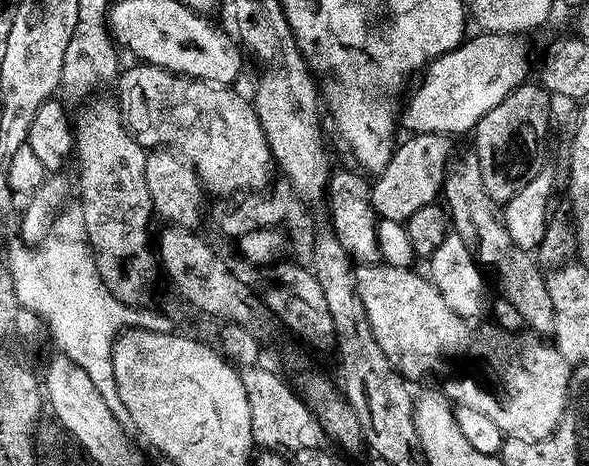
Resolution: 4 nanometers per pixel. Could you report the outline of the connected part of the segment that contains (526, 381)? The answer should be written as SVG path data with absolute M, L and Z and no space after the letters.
M387 261L365 263L356 267L356 295L362 297L362 309L366 311L368 329L378 343L378 349L382 349L386 361L390 361L390 365L405 380L441 379L444 382L442 393L449 401L483 413L509 439L531 443L542 441L552 434L552 430L564 416L564 409L570 398L570 364L551 342L528 333L501 331L494 323L466 329L467 322L446 305L440 291L429 278L423 278L406 267L390 265Z

